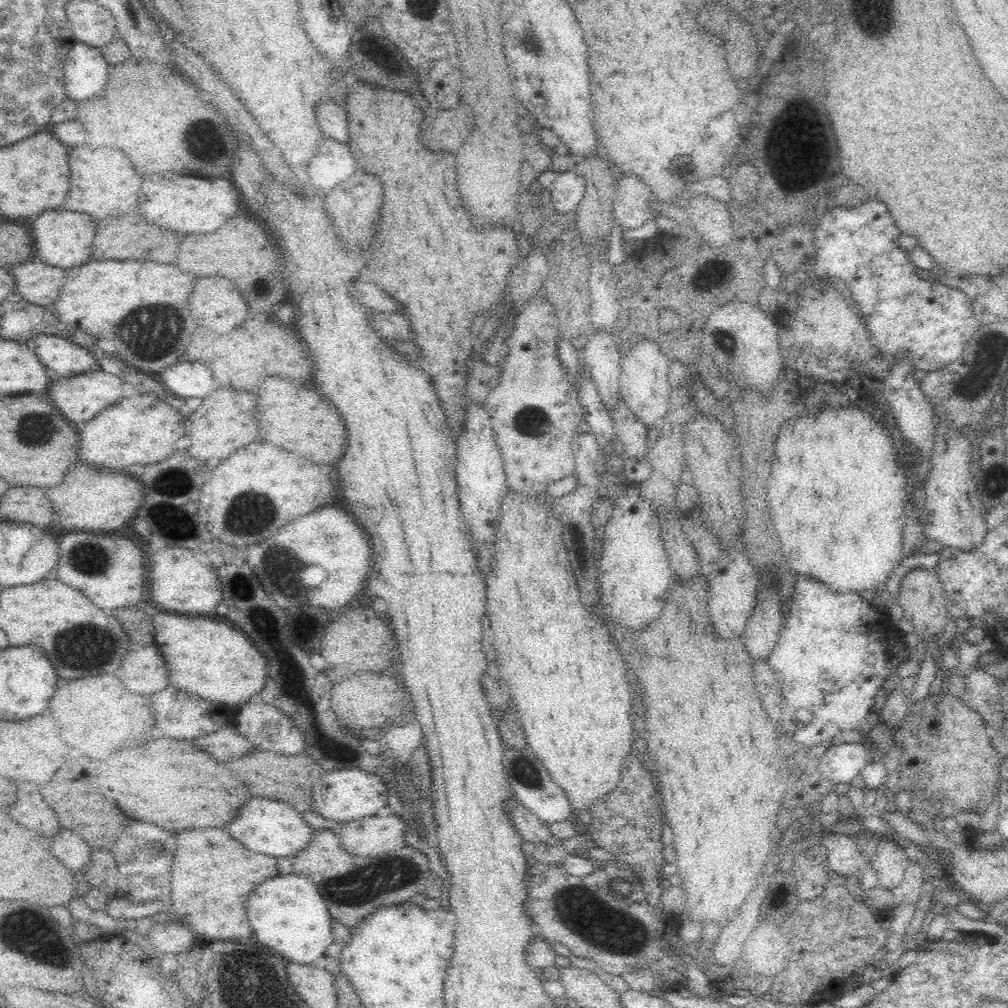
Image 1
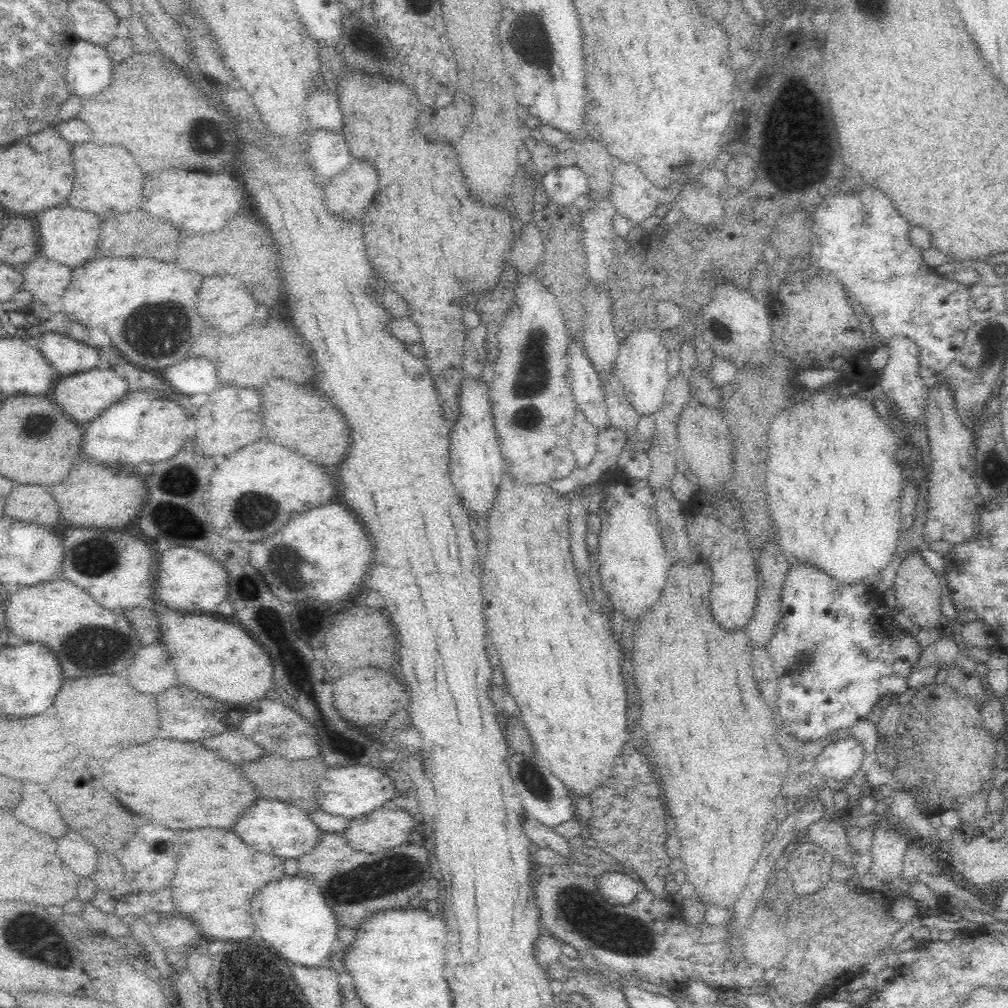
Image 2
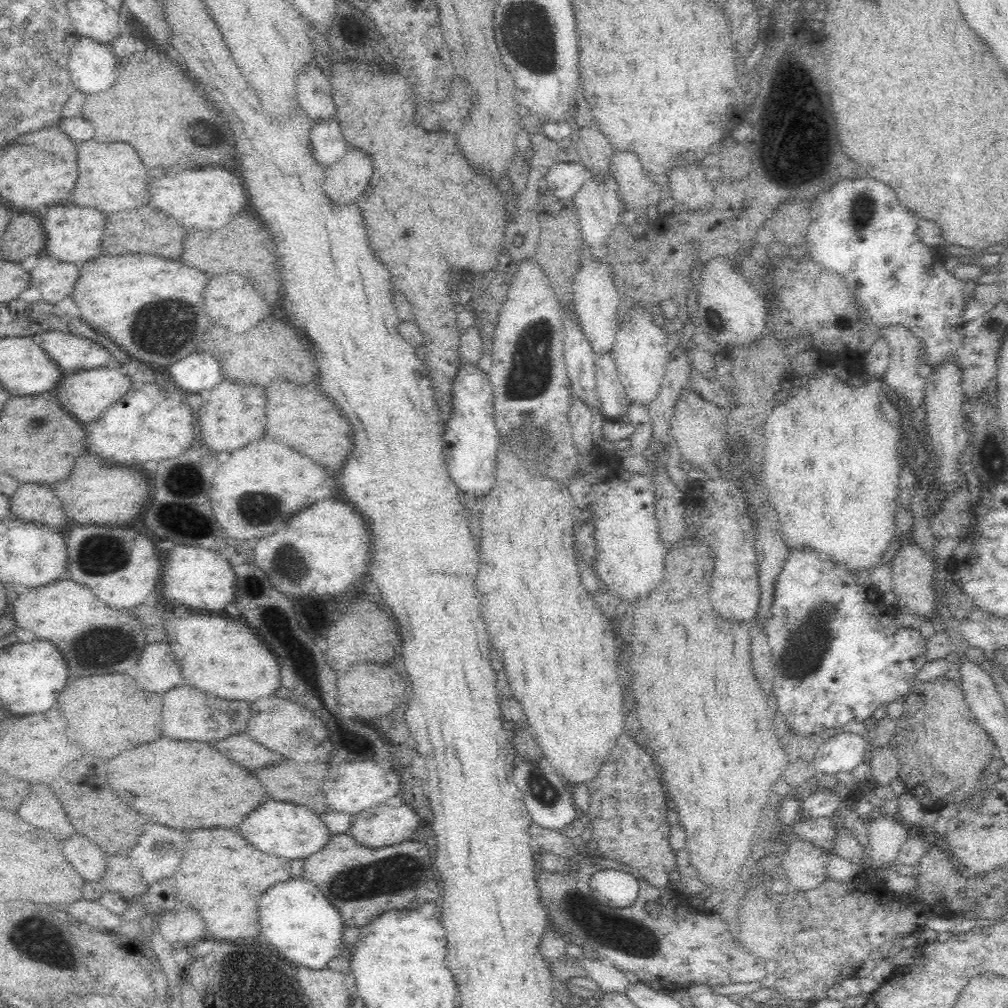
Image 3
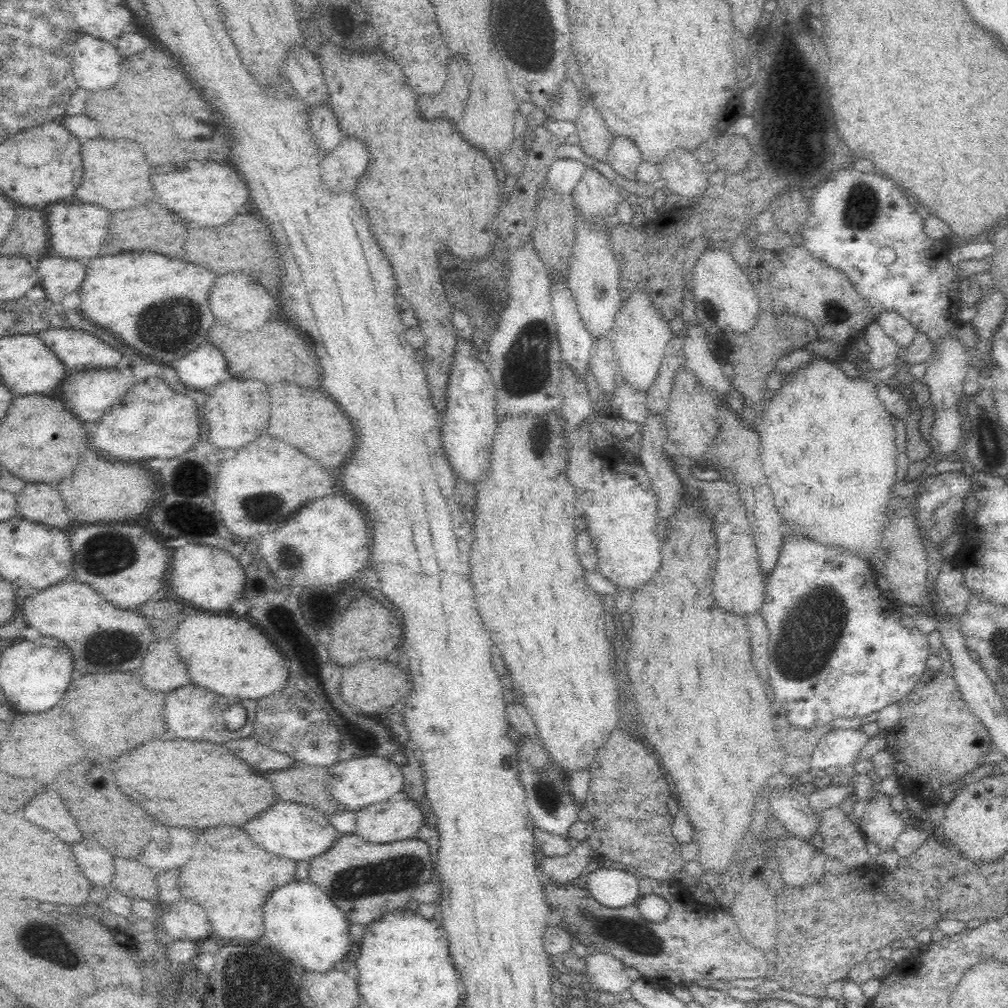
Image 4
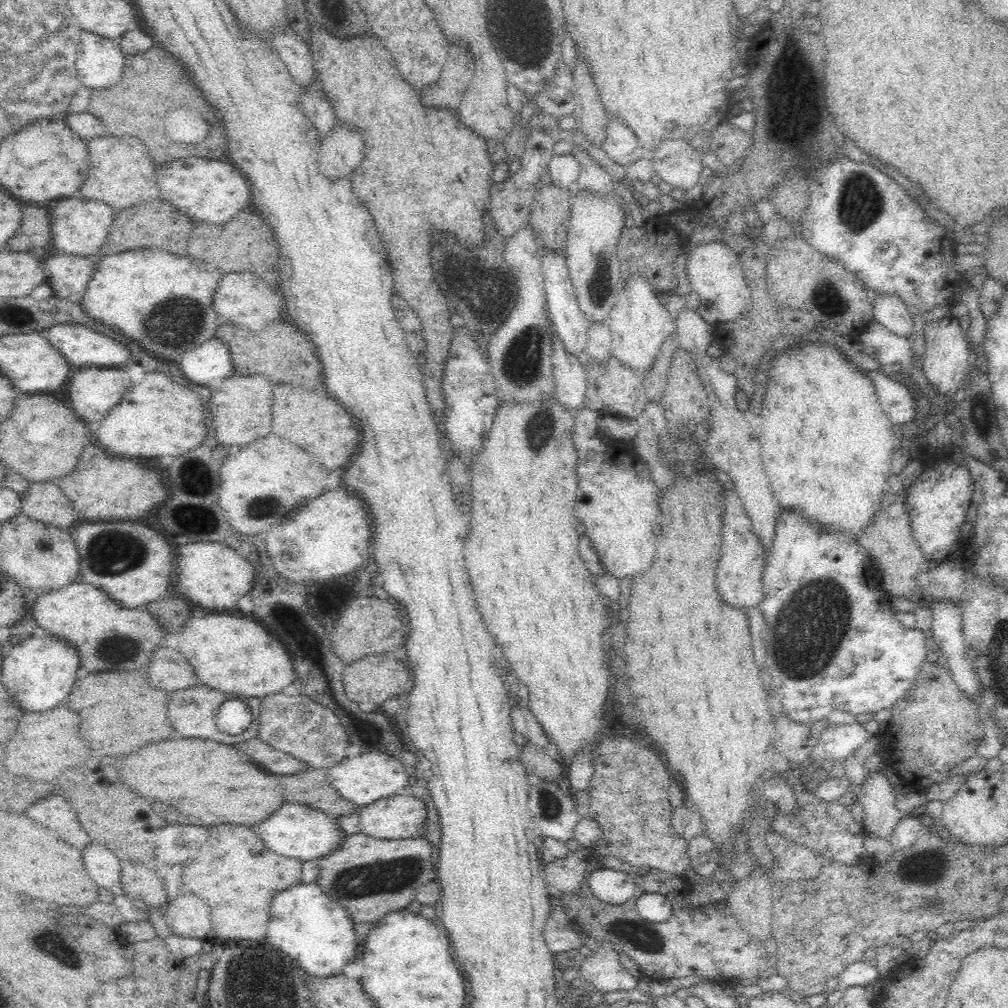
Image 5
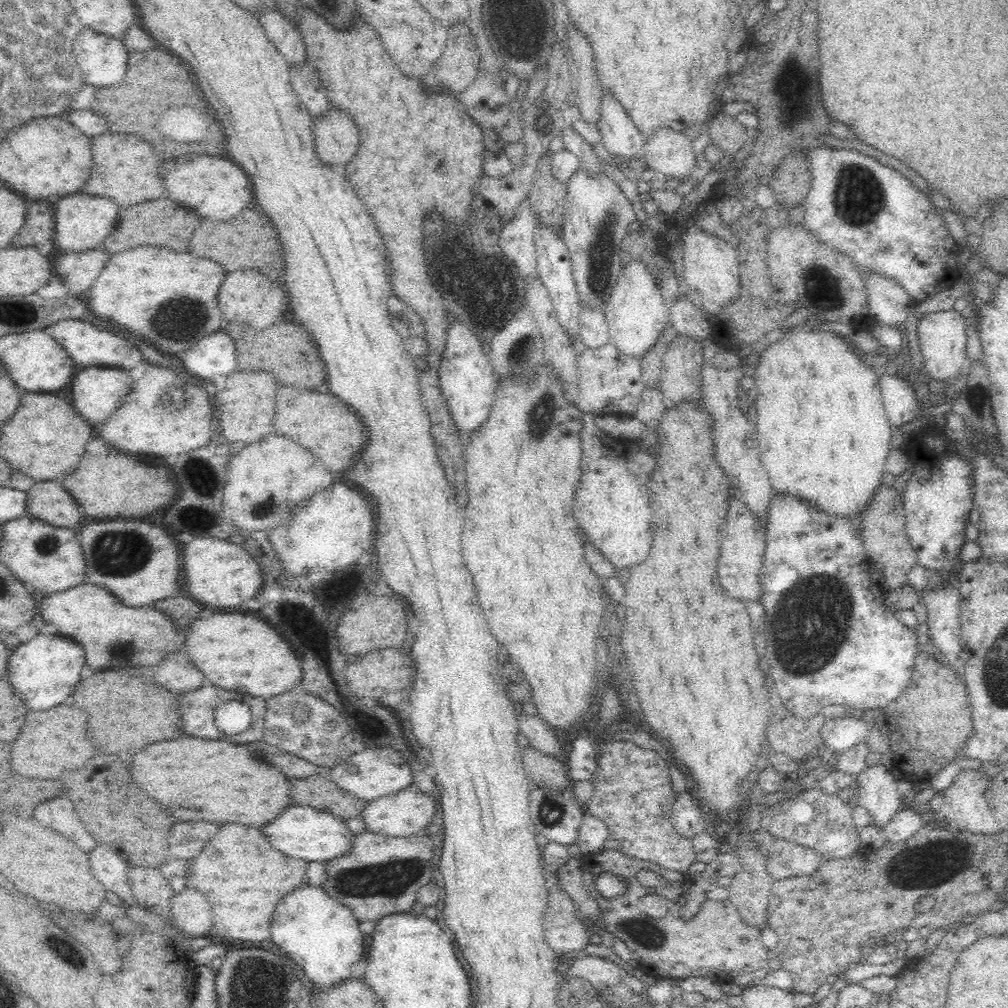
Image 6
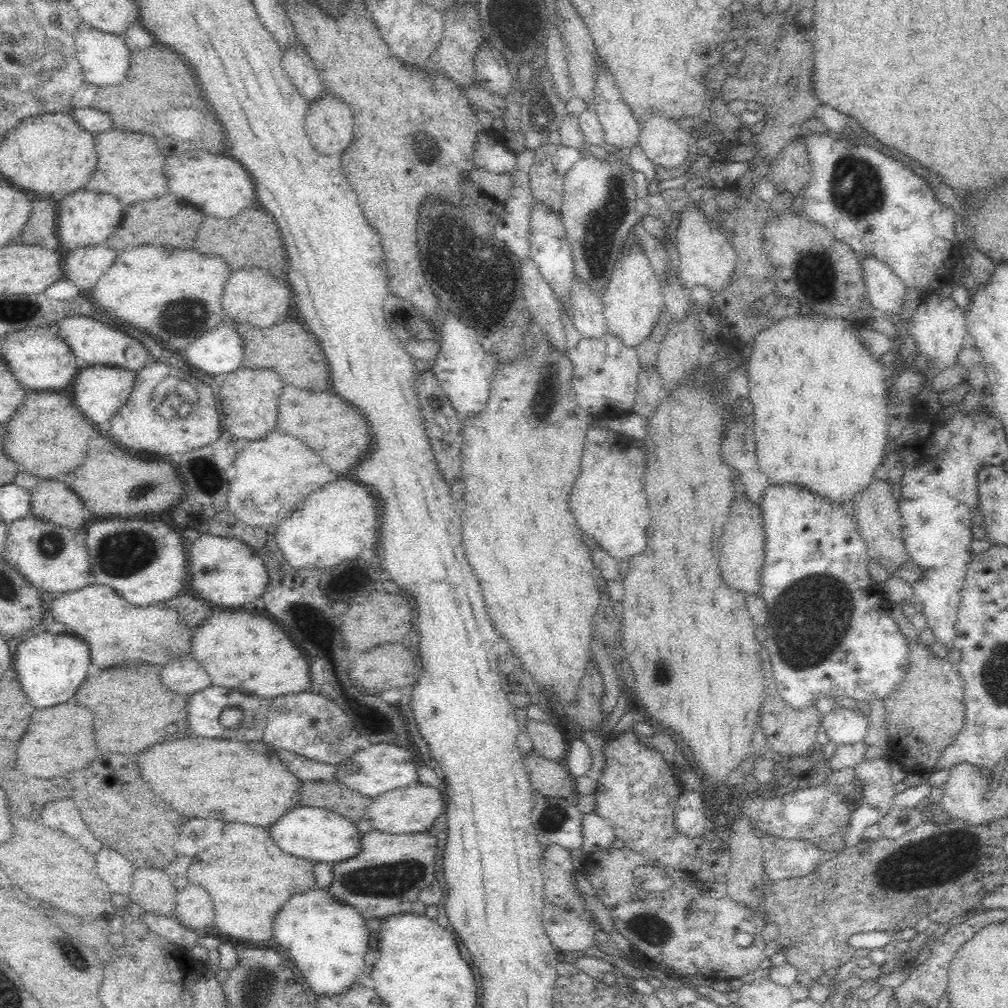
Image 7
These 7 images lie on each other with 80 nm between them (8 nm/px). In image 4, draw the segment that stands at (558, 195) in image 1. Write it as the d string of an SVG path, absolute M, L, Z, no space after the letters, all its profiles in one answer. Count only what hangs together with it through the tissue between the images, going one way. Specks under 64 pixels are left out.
M557 158L550 165L545 184L558 193L570 195L586 170L588 168L578 160Z

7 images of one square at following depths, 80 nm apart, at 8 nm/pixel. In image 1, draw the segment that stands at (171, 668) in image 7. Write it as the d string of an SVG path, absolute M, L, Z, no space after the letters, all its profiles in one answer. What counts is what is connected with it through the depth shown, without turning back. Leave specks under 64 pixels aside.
M156 646L132 650L118 668L118 676L132 692L152 694L168 686L166 662Z

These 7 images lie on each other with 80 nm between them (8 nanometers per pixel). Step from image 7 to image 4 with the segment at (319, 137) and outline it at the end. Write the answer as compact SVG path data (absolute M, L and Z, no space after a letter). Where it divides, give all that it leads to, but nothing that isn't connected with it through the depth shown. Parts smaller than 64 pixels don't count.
M346 138L340 146L322 160L322 182L330 192L354 192L360 176L368 168L370 154L356 138Z

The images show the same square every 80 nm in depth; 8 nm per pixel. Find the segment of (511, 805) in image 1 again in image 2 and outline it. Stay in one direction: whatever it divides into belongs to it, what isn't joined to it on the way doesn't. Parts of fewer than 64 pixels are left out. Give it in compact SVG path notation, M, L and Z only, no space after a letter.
M525 814L522 818L522 831L530 839L530 842L539 847L545 847L550 854L556 853L563 858L570 856L567 838L556 834L552 826L546 826Z

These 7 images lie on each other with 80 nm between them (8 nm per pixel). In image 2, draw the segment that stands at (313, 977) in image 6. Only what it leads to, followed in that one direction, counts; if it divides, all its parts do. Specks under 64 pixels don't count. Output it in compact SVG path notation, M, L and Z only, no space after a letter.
M298 874L286 875L286 878L260 888L252 900L252 920L260 938L266 940L280 956L308 968L318 966L330 954L340 928L318 885Z

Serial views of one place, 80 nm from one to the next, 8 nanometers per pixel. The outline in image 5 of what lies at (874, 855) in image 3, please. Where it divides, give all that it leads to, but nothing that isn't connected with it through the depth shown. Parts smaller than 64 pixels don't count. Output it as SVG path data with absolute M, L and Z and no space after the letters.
M883 769L870 772L859 791L853 793L864 810L860 822L865 834L874 834L877 838L891 840L896 825L904 817L896 806L899 788L894 788L886 779Z

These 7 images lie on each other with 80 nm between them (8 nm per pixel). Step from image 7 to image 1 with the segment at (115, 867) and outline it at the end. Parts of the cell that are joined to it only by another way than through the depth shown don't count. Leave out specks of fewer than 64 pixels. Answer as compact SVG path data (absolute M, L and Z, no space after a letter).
M62 830L50 838L52 854L70 870L82 870L90 862L90 846L76 834Z

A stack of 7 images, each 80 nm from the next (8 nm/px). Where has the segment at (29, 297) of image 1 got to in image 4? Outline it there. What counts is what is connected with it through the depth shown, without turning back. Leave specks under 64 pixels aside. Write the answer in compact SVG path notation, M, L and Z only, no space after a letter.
M39 254L38 285L44 289L48 306L57 307L63 298L78 291L86 272L83 262L66 258L48 258Z

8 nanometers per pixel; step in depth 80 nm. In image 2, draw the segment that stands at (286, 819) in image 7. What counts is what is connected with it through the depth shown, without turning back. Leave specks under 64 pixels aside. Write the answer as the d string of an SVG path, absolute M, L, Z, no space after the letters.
M258 800L252 808L244 812L244 816L234 824L234 832L254 850L282 856L282 858L297 859L310 851L318 842L322 830L308 820L308 812L302 812L299 807L286 806L278 800Z

